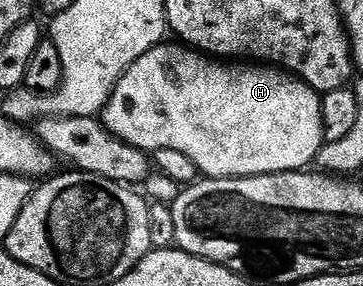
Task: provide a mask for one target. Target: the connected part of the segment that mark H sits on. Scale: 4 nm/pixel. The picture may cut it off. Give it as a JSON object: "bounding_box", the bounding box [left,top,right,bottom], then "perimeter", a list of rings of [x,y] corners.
{"bounding_box":[101,42,323,178],"perimeter":[[[164,42],[149,50],[133,66],[127,68],[126,74],[117,82],[111,97],[104,105],[101,123],[112,135],[140,148],[143,152],[154,154],[161,148],[181,150],[199,167],[200,173],[207,178],[220,176],[264,176],[274,172],[298,172],[315,164],[315,155],[323,149],[323,123],[321,122],[321,96],[314,92],[308,84],[304,84],[298,76],[282,71],[274,66],[232,66],[227,62],[216,62],[212,57],[182,43]]]}

